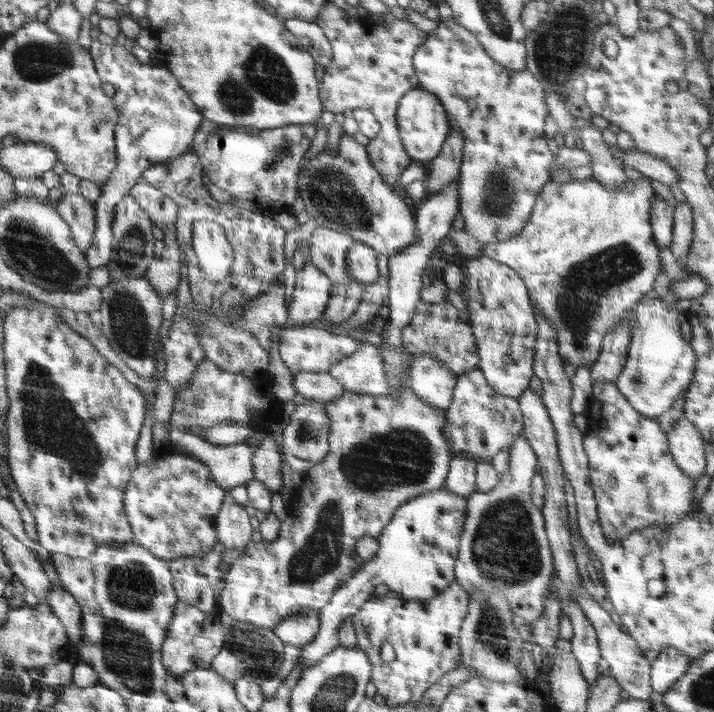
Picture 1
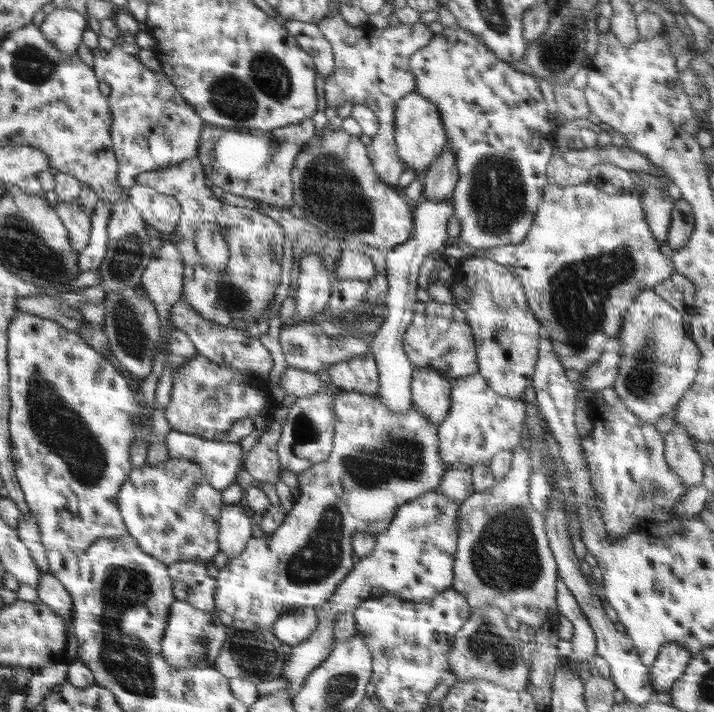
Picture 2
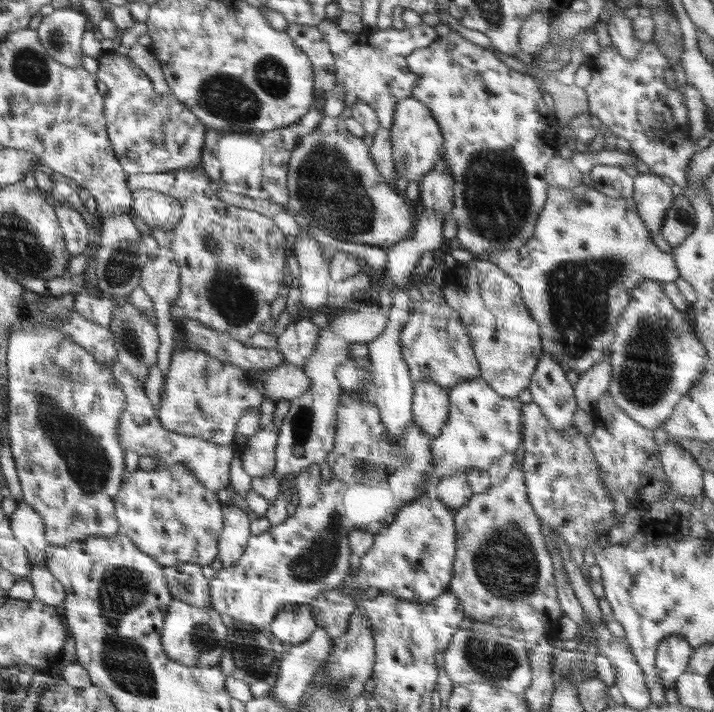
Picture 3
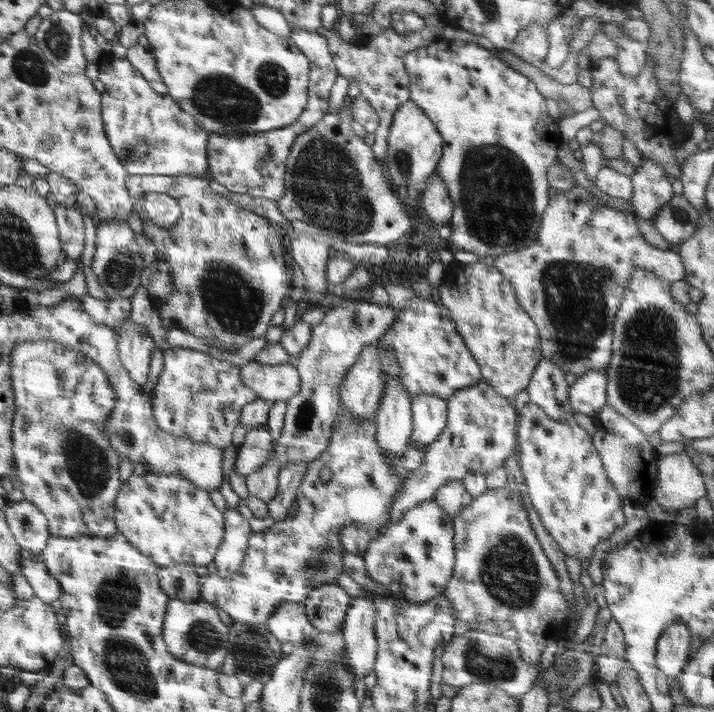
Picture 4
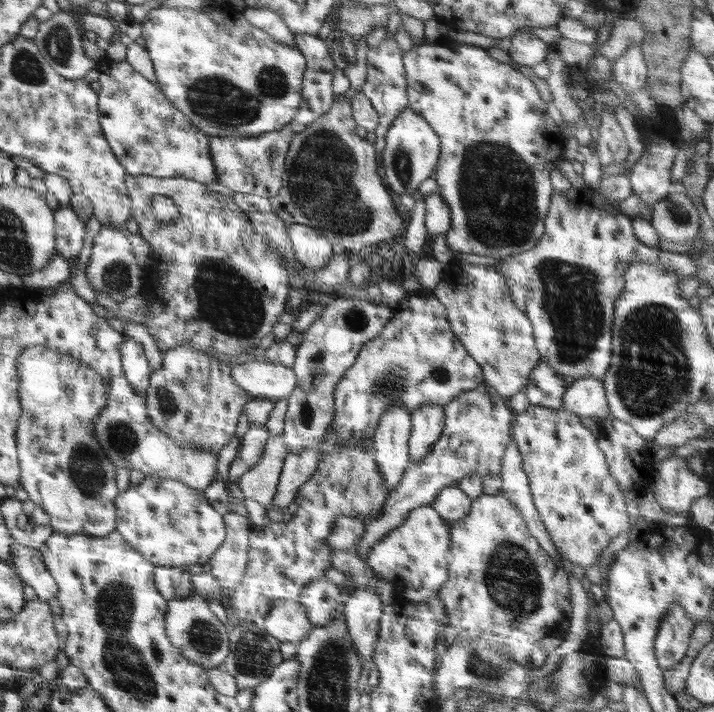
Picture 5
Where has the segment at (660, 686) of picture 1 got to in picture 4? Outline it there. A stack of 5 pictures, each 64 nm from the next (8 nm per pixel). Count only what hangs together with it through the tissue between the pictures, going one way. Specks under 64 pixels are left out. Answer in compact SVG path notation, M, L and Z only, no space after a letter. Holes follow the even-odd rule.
M682 622L670 624L660 635L655 648L655 666L669 681L682 673L689 660L691 635L688 626Z

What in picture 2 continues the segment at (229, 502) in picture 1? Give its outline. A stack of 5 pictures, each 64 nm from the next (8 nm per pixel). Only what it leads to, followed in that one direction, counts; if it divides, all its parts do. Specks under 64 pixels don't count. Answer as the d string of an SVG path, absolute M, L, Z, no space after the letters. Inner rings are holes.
M224 504L221 508L221 515L219 520L219 552L226 554L229 561L237 558L240 553L246 549L246 543L253 537L252 536L252 521L248 515L246 515L245 509L242 504Z

